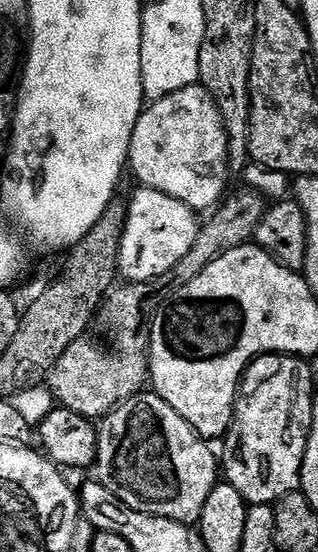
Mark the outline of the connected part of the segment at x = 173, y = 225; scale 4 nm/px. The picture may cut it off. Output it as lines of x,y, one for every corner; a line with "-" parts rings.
137,186
135,190
132,200
126,203
124,232
120,237
116,265
119,274
127,282
150,283
153,279
171,275
174,265
178,265
178,261
182,261
182,257
194,249
201,224
196,223
197,212
182,201
158,189

